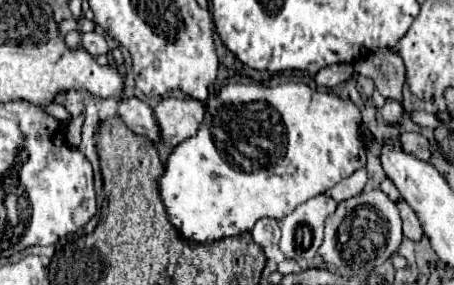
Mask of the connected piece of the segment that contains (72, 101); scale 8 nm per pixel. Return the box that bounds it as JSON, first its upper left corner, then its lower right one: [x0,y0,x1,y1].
[62,90,84,118]

